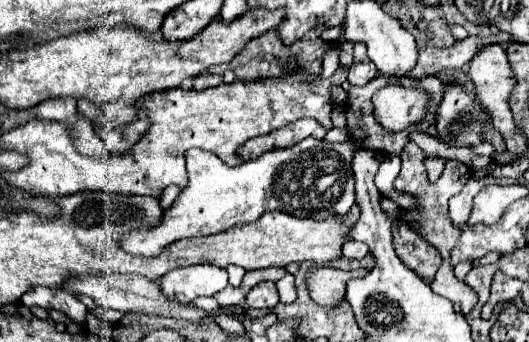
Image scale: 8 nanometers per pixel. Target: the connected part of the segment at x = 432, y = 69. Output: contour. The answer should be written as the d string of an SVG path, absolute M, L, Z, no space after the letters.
M498 33L498 35L490 35L490 37L466 37L464 41L456 41L448 49L424 47L418 51L416 67L406 77L422 79L428 75L438 75L444 69L462 69L480 47L484 47L488 43L502 43L508 39L510 39L510 35Z

